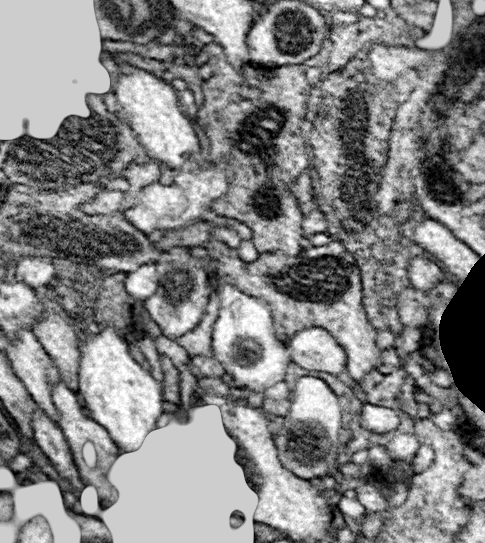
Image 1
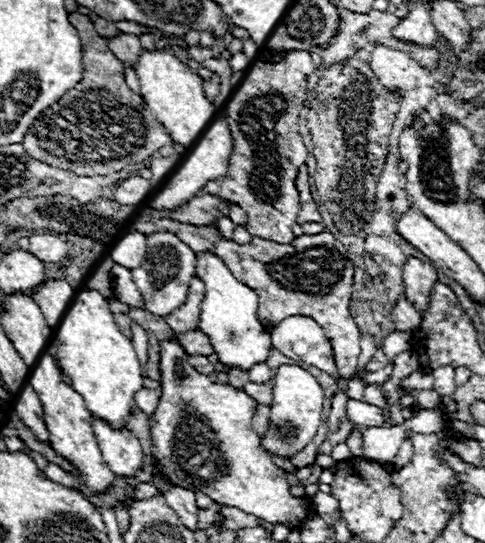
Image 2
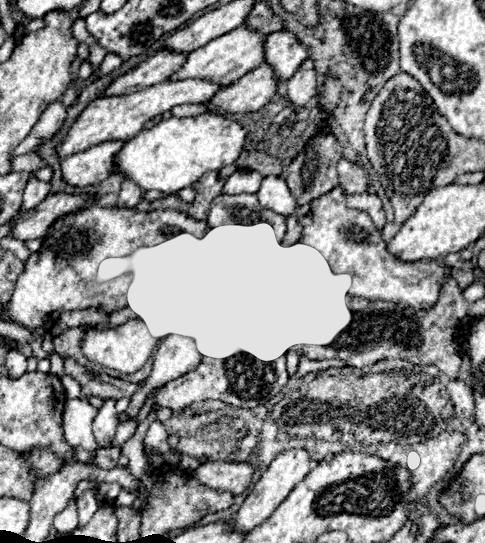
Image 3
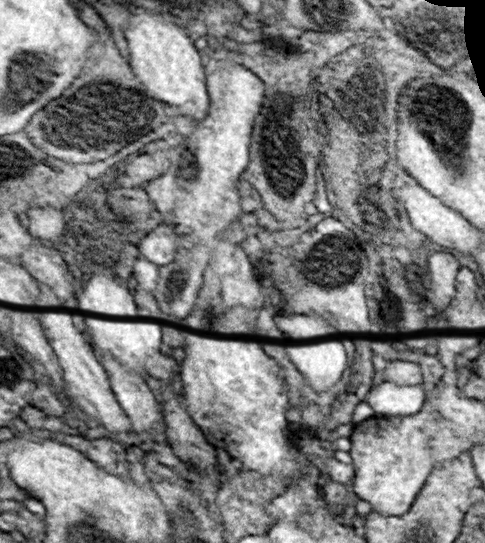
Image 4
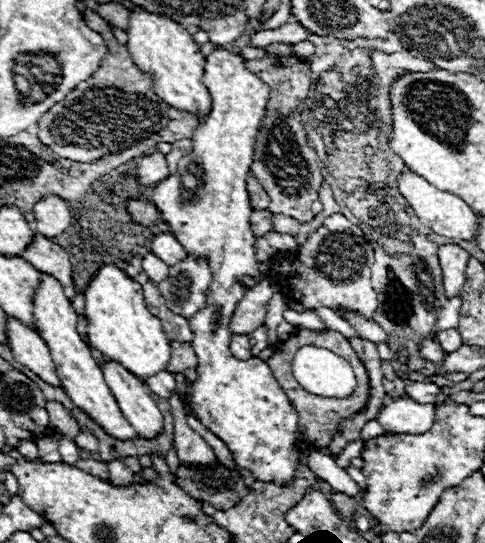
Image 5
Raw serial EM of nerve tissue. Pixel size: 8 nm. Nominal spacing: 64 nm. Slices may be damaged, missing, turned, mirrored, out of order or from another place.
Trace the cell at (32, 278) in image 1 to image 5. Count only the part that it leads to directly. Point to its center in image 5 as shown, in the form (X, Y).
(53, 217)

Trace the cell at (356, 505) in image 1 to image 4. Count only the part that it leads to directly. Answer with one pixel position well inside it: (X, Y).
(342, 473)

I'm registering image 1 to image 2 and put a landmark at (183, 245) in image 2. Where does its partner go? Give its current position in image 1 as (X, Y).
(195, 269)

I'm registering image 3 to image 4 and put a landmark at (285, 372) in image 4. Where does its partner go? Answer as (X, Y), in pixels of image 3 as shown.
(116, 312)

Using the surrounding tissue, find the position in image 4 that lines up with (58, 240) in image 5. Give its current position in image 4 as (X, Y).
(51, 238)

